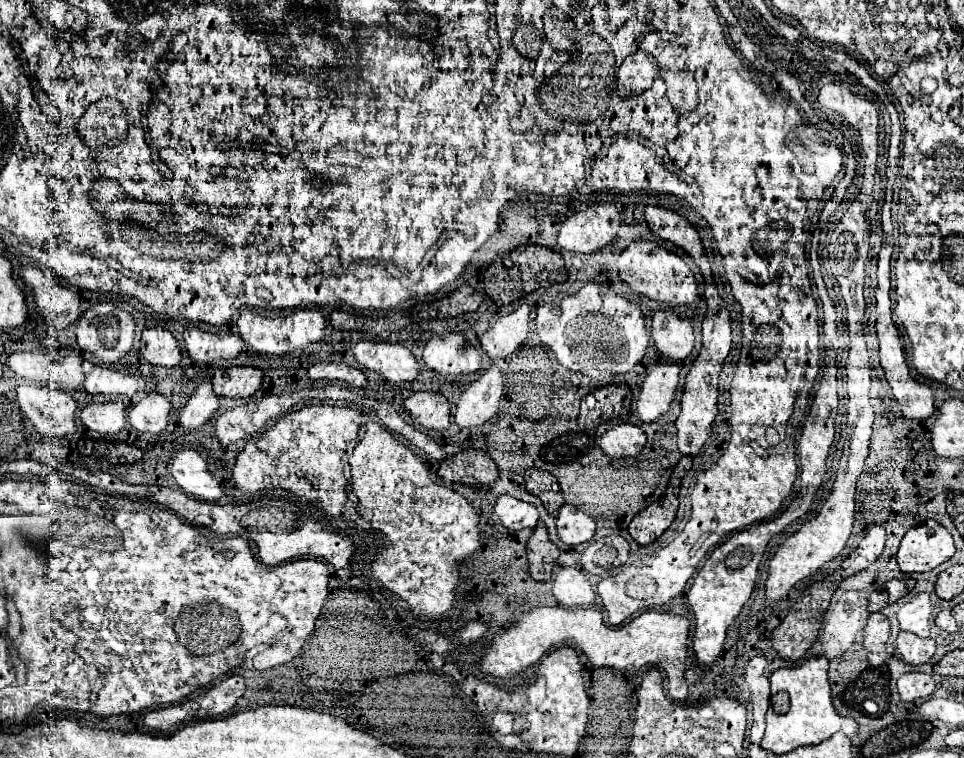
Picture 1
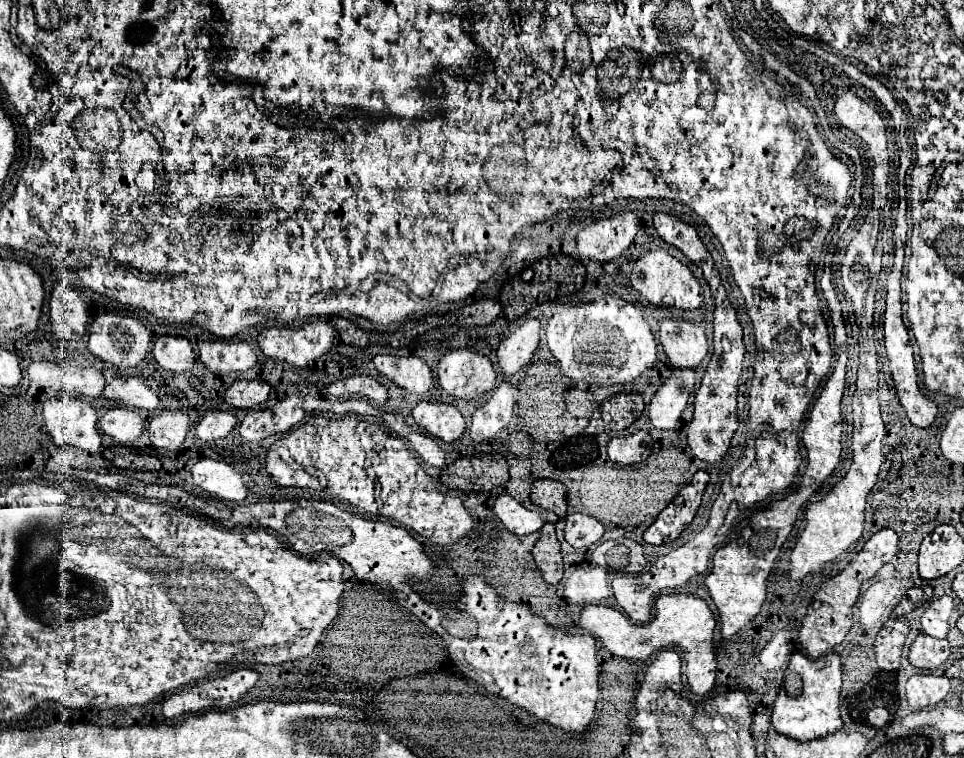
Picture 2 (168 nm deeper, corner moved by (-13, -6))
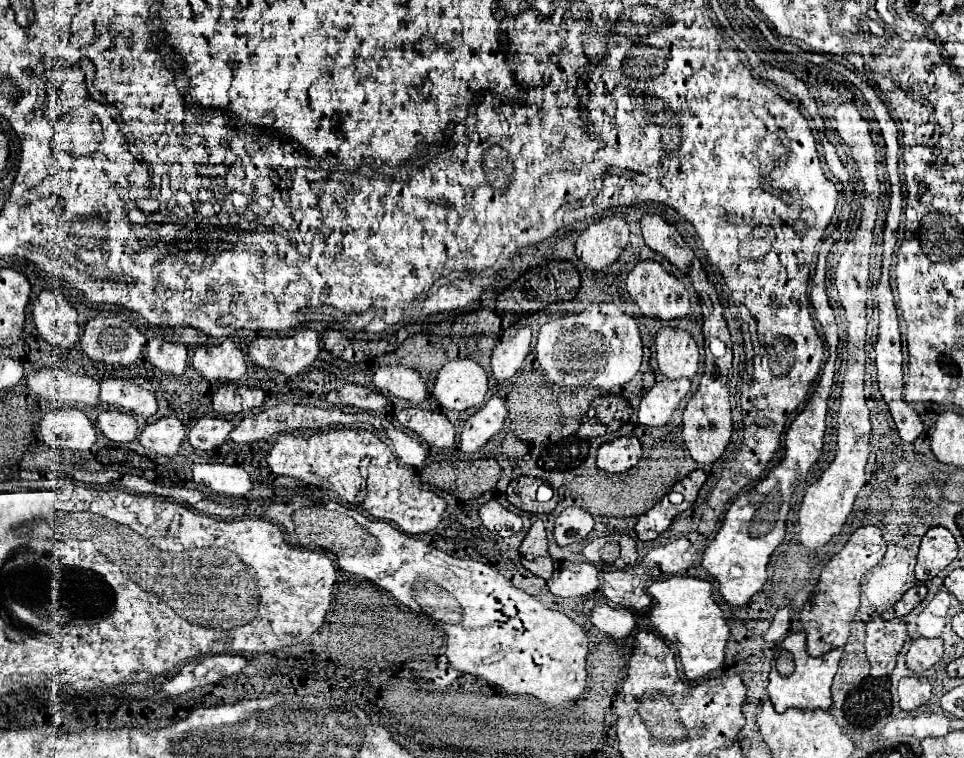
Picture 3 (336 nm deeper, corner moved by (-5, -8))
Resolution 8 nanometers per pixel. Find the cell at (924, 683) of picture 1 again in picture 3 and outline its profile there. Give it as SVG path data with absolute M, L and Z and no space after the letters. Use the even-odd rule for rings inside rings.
M911 676L899 680L899 698L903 710L915 710L931 698L931 684L927 678Z

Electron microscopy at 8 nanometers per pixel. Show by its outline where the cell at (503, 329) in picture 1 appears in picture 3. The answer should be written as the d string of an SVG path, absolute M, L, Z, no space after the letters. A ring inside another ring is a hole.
M521 328L513 338L499 342L491 354L491 370L497 380L507 380L519 372L523 360L529 354L531 330Z

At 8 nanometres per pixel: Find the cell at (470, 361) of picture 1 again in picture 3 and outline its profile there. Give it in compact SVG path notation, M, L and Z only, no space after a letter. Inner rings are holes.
M455 360L437 374L433 396L447 410L467 410L483 406L487 390L487 372L477 362Z

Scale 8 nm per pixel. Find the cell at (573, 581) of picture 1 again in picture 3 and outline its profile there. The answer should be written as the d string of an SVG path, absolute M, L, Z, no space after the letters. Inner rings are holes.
M577 562L575 566L565 568L551 578L549 590L561 598L575 598L597 590L599 584L599 568L591 562Z

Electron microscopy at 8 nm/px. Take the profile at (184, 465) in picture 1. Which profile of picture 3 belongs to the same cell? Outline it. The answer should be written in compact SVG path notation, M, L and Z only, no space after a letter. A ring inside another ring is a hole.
M195 464L192 467L195 484L201 484L217 494L245 496L251 488L251 476L239 466L227 464Z

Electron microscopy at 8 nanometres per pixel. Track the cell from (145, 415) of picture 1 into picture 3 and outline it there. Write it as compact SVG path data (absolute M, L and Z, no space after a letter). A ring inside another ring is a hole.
M167 416L153 424L147 424L139 436L139 442L147 450L163 456L175 456L183 440L185 440L185 428L175 416Z

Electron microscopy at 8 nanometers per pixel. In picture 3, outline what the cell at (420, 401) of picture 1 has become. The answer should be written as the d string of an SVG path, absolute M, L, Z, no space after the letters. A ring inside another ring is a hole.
M405 408L397 414L397 420L403 428L437 448L451 448L455 442L455 426L441 412Z

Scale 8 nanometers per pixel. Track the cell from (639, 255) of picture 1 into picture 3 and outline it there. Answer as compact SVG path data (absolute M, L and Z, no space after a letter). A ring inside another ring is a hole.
M645 260L643 264L637 264L629 274L627 274L627 292L633 302L639 304L641 314L647 318L657 318L657 320L679 320L689 314L689 294L685 286L667 270L663 270L661 264Z

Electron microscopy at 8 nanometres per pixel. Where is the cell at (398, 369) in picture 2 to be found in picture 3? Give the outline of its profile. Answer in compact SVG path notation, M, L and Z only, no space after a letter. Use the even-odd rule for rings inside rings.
M403 366L379 368L373 374L373 384L377 386L377 390L389 392L397 398L405 398L413 404L421 404L427 400L425 380L415 370Z

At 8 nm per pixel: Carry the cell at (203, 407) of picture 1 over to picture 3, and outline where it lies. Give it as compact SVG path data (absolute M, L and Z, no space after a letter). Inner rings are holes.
M201 418L189 432L189 442L197 450L213 450L227 442L229 434L233 430L233 422L223 418Z

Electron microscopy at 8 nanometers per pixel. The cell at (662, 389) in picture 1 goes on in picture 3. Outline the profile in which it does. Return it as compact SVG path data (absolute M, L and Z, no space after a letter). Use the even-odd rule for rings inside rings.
M661 380L657 382L641 400L639 424L643 426L663 426L669 422L673 410L689 394L691 380Z

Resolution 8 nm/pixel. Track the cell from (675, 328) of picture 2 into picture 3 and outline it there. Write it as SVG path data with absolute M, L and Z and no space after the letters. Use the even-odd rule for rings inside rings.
M661 328L655 336L659 370L665 378L693 378L699 368L699 350L693 336L685 330Z

